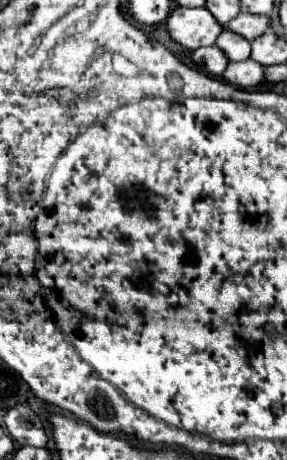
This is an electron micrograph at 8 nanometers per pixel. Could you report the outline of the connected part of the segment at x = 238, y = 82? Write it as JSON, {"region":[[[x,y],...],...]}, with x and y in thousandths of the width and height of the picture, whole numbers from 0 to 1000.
{"region":[[[864,126],[850,135],[801,135],[774,170],[829,191],[885,191],[920,178],[920,152],[913,139]]]}

